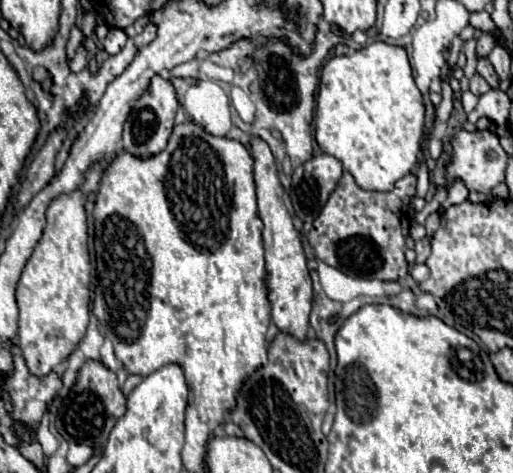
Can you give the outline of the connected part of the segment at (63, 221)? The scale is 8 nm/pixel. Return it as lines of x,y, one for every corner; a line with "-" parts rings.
82,191
56,197
46,211
46,229
28,259
16,287
18,303
18,347
32,375
48,375
56,365
70,357
80,345
88,327
90,305
90,257
88,257
88,225
84,213

